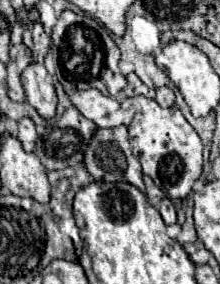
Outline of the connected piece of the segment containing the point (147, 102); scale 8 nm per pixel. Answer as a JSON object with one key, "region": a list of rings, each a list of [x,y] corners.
{"region":[[[145,96],[127,98],[123,108],[133,112],[133,120],[129,124],[129,142],[133,156],[141,162],[143,174],[151,176],[153,182],[171,198],[187,198],[191,194],[193,182],[201,176],[203,164],[203,142],[193,126],[183,118],[179,108],[161,108],[155,100]]]}

